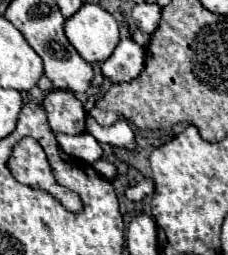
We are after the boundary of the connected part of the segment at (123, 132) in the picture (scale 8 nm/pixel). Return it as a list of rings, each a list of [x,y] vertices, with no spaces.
[[[118,120],[116,124],[104,128],[104,126],[90,126],[92,136],[100,144],[110,144],[110,146],[122,146],[122,148],[134,148],[134,132],[126,120]]]

